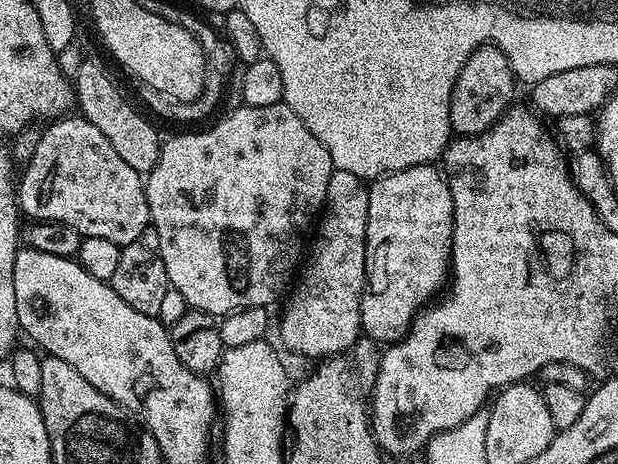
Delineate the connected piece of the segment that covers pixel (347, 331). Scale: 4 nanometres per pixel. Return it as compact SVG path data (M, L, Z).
M334 170L331 181L327 185L327 197L324 208L315 227L318 239L312 240L307 251L307 258L299 271L299 278L292 288L293 296L281 315L281 343L289 351L297 355L306 355L312 361L324 361L330 357L340 356L348 352L362 334L361 329L361 298L365 292L365 265L367 252L367 205L369 189L366 180L355 177L355 173Z

